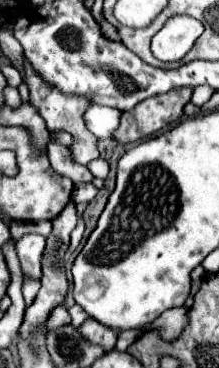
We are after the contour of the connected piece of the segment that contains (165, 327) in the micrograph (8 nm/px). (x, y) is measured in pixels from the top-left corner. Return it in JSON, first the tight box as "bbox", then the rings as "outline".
{"bbox":[151,307,187,341],"outline":[[[177,307],[177,309],[169,309],[169,311],[161,313],[151,323],[151,329],[159,329],[163,339],[173,341],[183,331],[185,323],[187,323],[187,307]]]}

